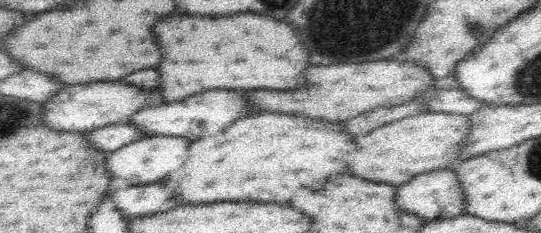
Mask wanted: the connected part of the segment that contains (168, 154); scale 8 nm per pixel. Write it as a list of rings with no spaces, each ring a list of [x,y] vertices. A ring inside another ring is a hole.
[[[153,136],[129,143],[115,152],[107,153],[106,167],[115,179],[125,179],[131,186],[160,182],[167,175],[179,170],[186,162],[189,139],[182,137]]]

